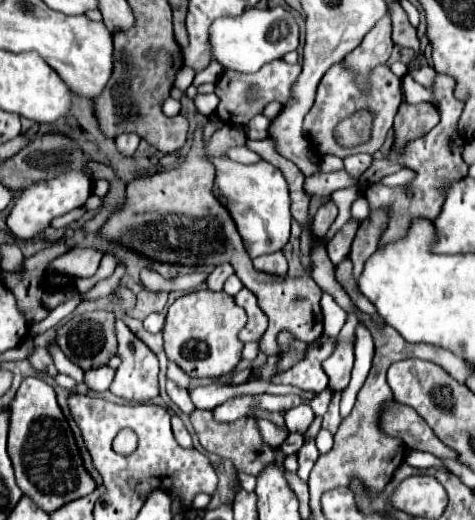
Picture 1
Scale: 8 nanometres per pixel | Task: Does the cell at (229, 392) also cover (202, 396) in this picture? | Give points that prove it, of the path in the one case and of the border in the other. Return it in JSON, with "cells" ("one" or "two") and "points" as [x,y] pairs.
{"cells":"one","points":[[215,395]]}

